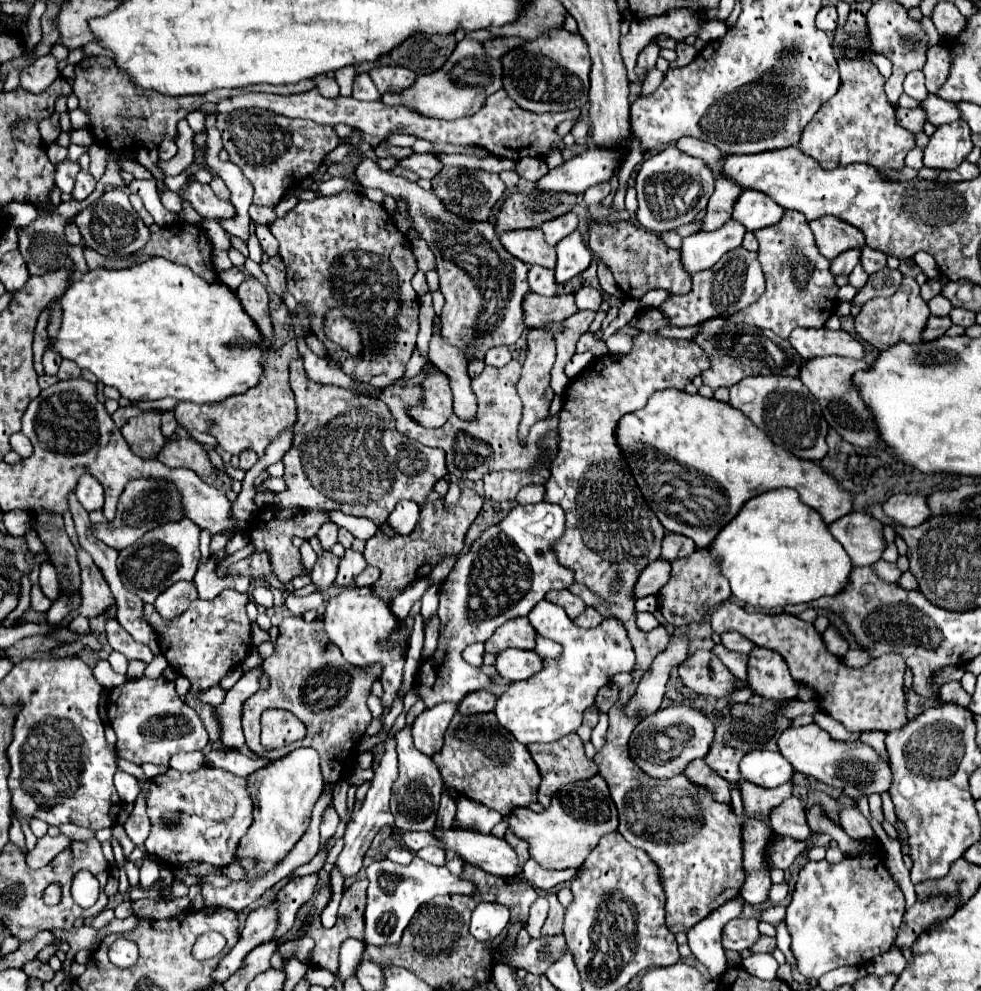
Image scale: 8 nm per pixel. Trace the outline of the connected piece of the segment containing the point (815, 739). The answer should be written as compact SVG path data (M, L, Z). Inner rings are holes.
M807 724L807 726L799 726L799 728L787 728L783 730L783 734L777 740L779 752L791 762L791 766L805 774L805 776L813 776L825 784L837 786L843 790L845 796L857 800L861 794L881 794L885 790L889 790L891 786L891 770L885 762L879 760L879 756L873 752L873 748L869 748L863 742L837 742L831 740L829 734L825 730L821 730L817 724Z

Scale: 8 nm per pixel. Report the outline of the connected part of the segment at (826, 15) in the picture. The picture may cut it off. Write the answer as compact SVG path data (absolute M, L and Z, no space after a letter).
M823 6L817 14L817 26L825 32L833 32L837 28L837 8L835 6Z

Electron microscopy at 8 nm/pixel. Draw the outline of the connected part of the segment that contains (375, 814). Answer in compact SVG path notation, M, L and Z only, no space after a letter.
M389 740L387 746L385 746L385 754L381 758L381 766L375 770L375 776L371 780L371 788L369 788L369 792L365 796L365 802L363 802L361 810L355 812L351 822L347 824L347 832L343 836L345 838L345 846L343 846L343 852L339 854L339 858L335 862L339 866L339 870L343 872L343 876L357 876L357 872L363 866L363 856L365 856L367 848L371 846L371 842L373 842L373 838L375 838L375 834L379 830L385 830L385 828L395 830L395 818L393 818L393 814L389 810L389 798L391 798L391 786L393 786L397 776L399 776L399 772L397 772L395 740Z

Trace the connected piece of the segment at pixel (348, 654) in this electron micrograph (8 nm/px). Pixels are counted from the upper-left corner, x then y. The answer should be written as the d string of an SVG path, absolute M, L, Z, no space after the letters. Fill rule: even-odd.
M347 588L343 592L339 592L337 596L333 596L327 602L325 614L323 614L323 628L327 638L339 646L343 658L349 664L373 664L379 662L383 664L383 704L391 706L401 682L403 682L403 664L405 664L405 654L407 654L407 642L401 642L397 648L393 650L379 650L377 642L387 638L387 634L397 626L397 618L395 614L389 610L389 606L383 606L383 602L379 602L379 598L375 598L371 594L369 588Z

